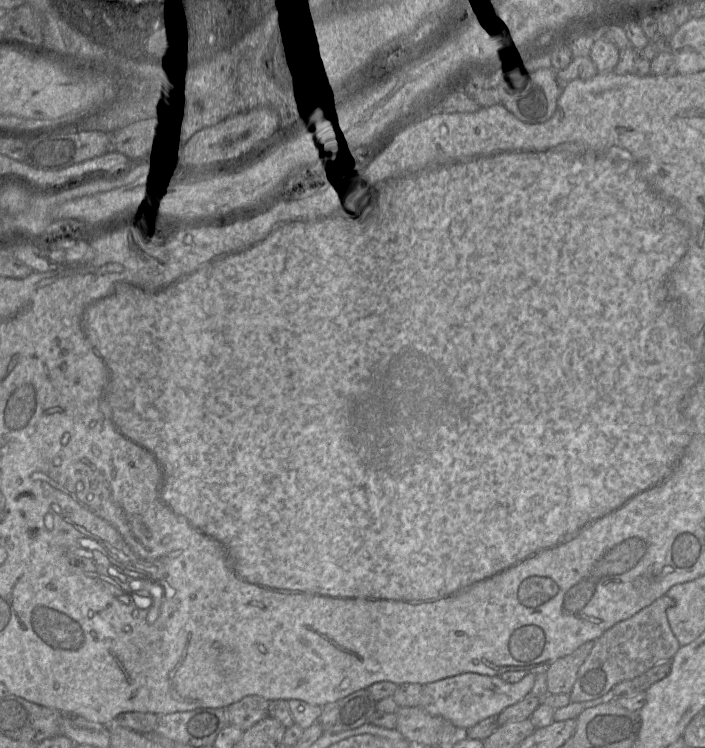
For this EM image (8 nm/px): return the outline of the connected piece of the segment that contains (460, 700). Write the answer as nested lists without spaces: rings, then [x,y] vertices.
[[[528,672],[520,681],[508,683],[500,676],[462,673],[423,685],[418,706],[433,716],[450,721],[464,732],[485,718],[498,716],[505,708],[523,699],[531,691],[535,678],[535,672]]]

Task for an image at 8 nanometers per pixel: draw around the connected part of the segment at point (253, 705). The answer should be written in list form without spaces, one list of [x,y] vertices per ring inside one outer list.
[[[250,695],[226,708],[228,725],[233,725],[246,731],[269,713],[269,701],[261,696]]]

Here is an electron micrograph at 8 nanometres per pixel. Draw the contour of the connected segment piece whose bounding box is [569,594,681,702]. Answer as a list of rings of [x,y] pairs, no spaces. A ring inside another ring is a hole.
[[[666,594],[656,599],[632,617],[620,621],[595,640],[595,644],[579,667],[570,692],[570,702],[584,702],[599,698],[616,684],[640,676],[657,663],[671,660],[680,648],[673,634],[666,610],[672,599]]]

